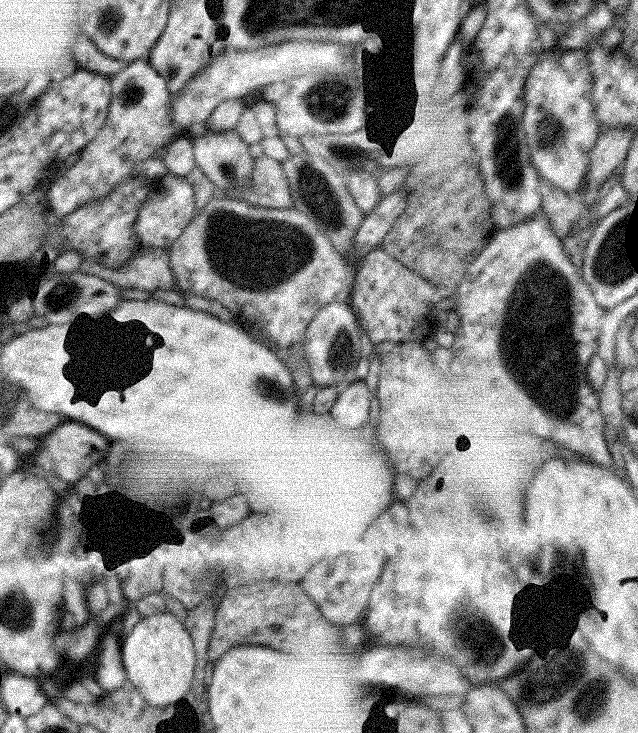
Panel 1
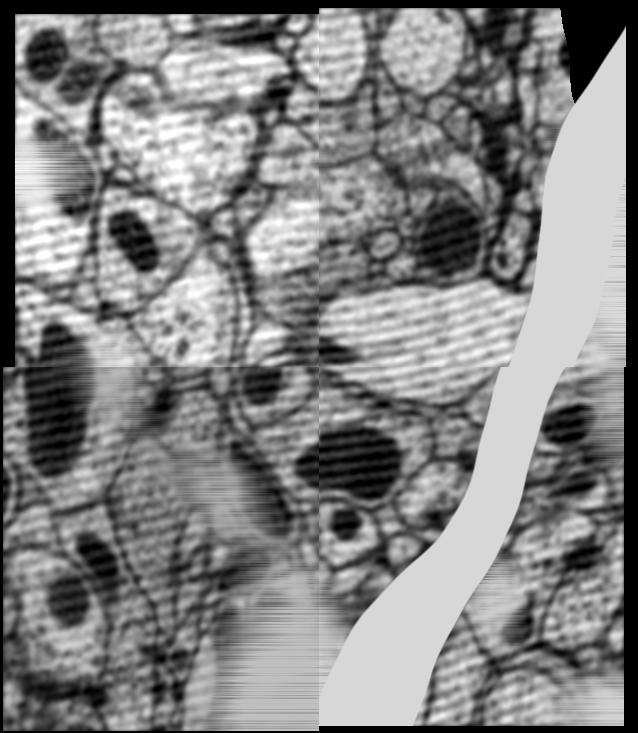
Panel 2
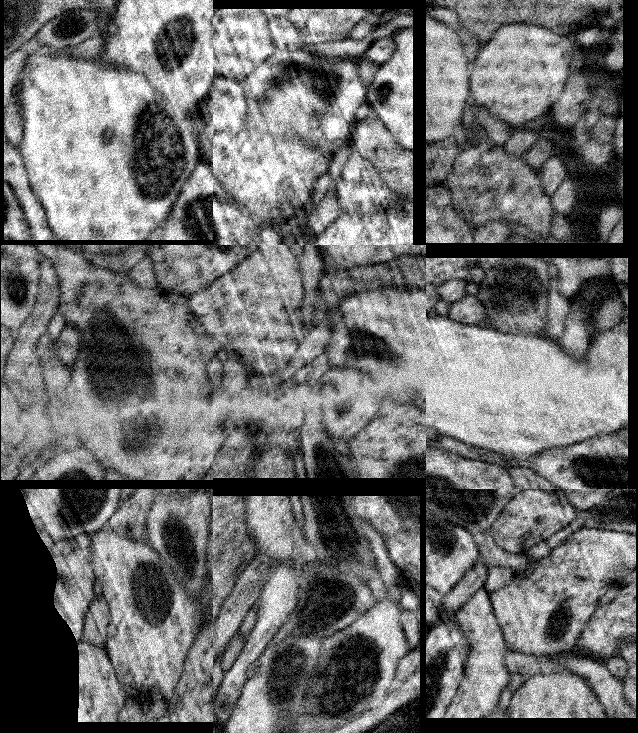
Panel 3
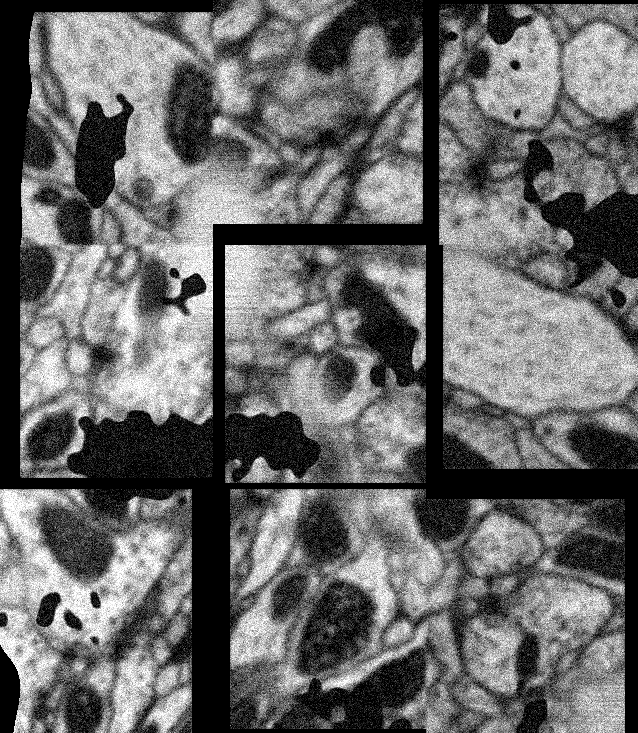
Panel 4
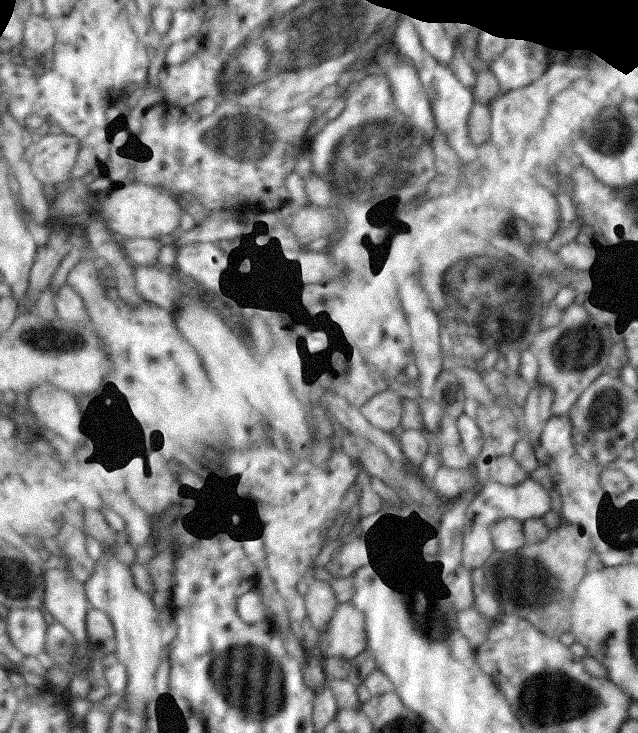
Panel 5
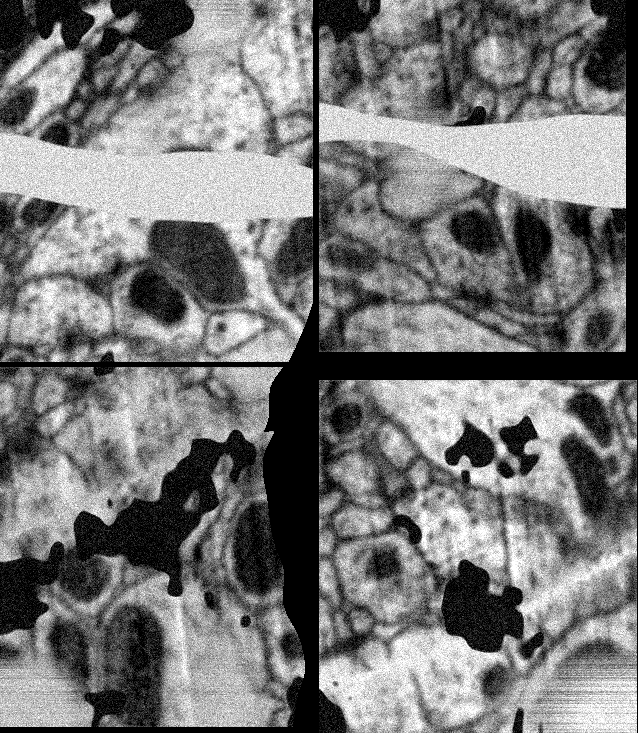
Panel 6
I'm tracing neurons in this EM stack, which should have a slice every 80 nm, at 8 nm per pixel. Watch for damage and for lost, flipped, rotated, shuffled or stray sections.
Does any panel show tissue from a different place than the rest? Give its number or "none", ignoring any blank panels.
5

